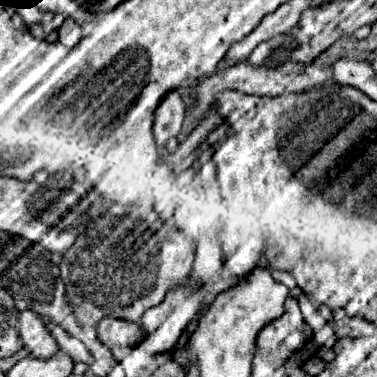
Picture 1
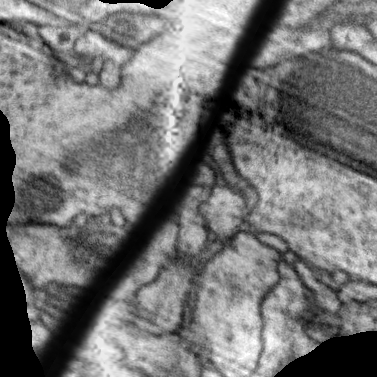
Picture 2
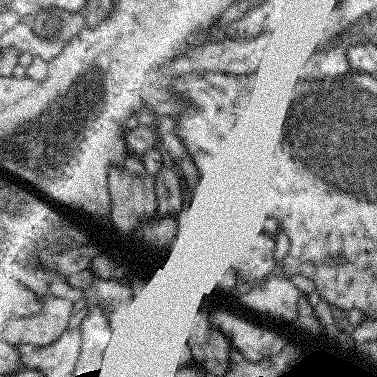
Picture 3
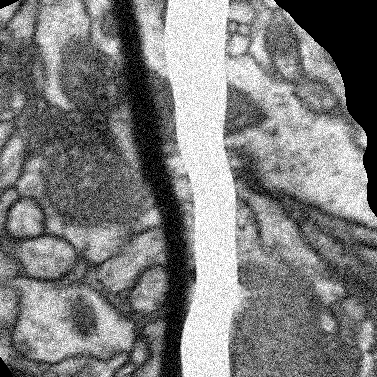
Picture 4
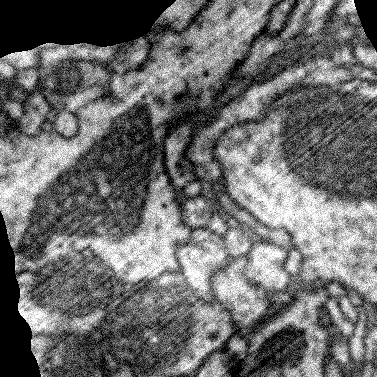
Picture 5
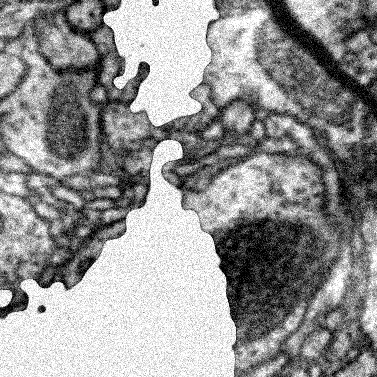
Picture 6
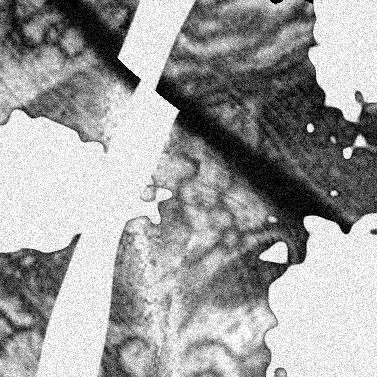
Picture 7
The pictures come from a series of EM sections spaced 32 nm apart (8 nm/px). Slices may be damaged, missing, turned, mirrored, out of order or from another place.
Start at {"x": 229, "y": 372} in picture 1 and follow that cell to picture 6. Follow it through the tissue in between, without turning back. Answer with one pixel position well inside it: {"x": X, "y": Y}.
{"x": 49, "y": 120}

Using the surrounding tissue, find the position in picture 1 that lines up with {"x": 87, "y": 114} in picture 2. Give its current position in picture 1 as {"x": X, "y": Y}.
{"x": 42, "y": 72}

